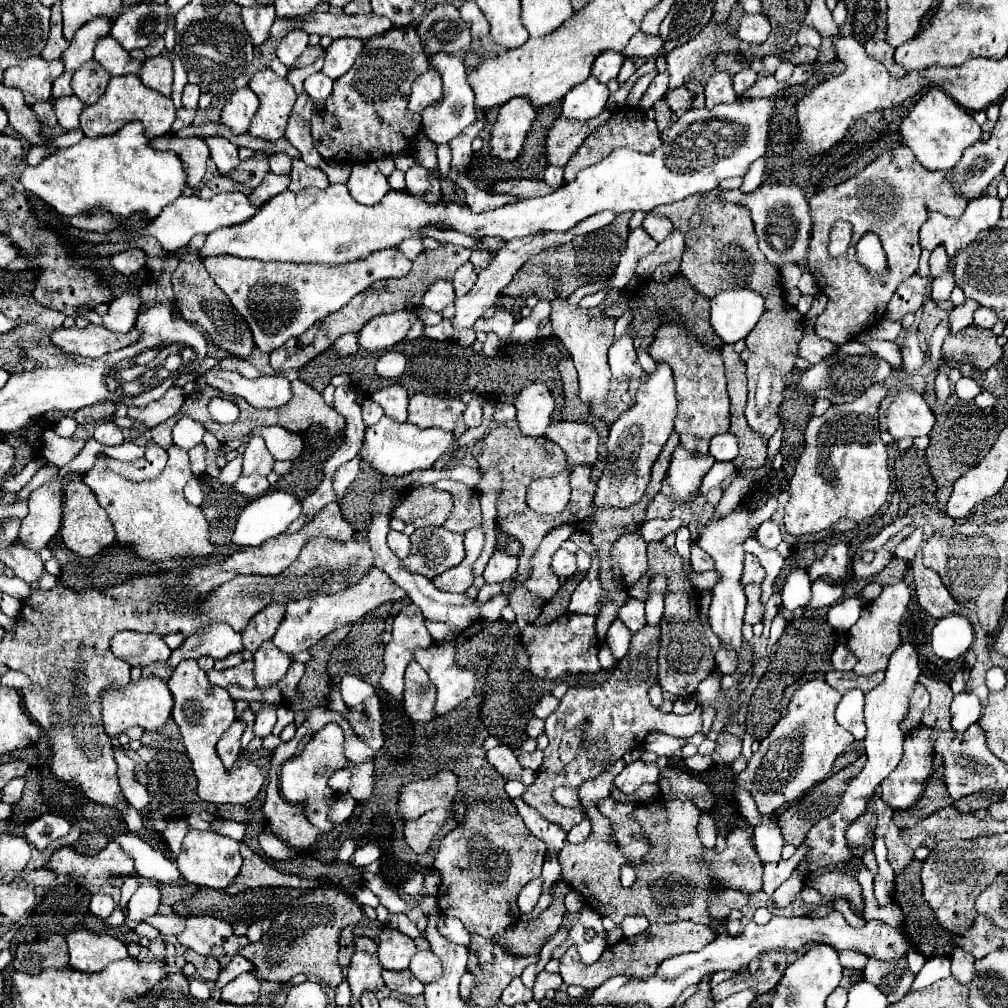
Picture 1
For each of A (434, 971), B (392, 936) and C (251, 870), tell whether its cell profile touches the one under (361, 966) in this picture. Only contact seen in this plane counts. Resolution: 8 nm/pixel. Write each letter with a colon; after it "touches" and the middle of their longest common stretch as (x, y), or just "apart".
A: apart
B: touches (379, 962)
C: apart

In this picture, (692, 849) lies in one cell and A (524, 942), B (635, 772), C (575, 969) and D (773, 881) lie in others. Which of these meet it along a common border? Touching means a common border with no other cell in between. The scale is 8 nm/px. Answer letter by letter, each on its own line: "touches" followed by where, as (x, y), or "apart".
A: touches (567, 882)
B: touches (617, 775)
C: touches (682, 920)
D: apart

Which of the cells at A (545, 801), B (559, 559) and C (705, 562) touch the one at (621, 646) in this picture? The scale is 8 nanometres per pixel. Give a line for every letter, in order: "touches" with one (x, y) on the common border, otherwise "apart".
A: touches (628, 648)
B: apart
C: apart

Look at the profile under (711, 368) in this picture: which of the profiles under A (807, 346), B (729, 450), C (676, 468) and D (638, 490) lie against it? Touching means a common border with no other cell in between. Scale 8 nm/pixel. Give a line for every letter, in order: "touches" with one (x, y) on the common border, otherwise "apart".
A: apart
B: touches (714, 436)
C: touches (692, 453)
D: touches (674, 391)

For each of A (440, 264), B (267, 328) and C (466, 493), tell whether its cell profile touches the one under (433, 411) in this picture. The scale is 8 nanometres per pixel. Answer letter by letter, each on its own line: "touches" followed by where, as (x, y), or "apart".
A: apart
B: apart
C: apart

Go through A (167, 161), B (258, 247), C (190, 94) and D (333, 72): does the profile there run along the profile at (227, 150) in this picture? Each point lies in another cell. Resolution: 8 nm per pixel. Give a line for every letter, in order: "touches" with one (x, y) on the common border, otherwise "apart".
A: apart
B: apart
C: apart
D: apart

